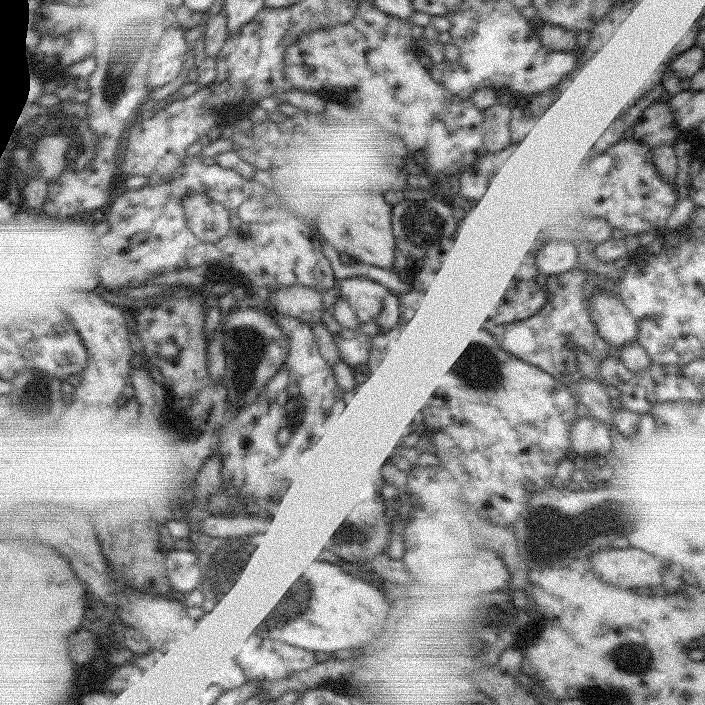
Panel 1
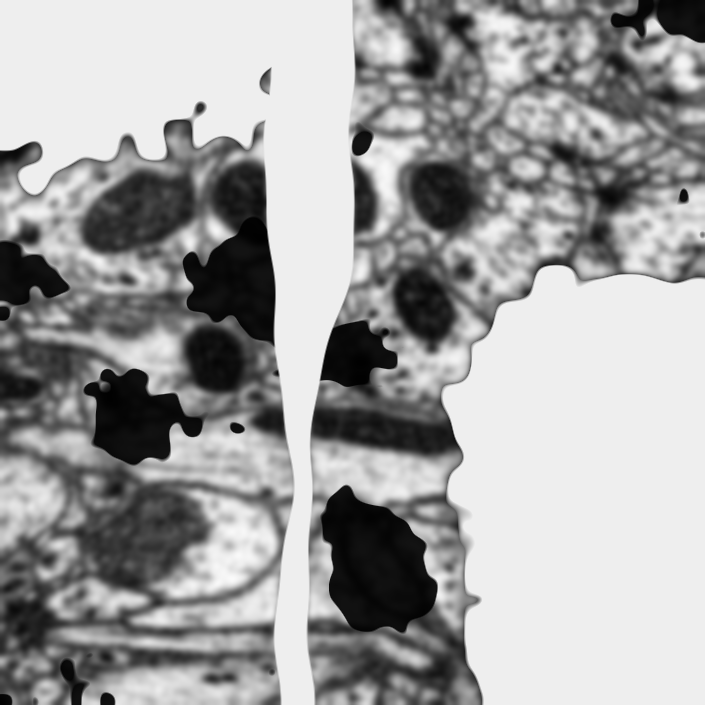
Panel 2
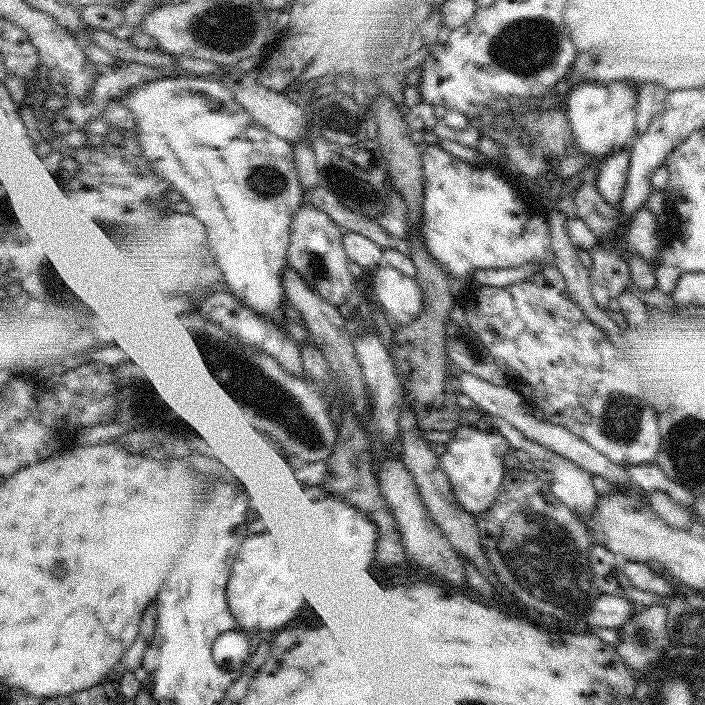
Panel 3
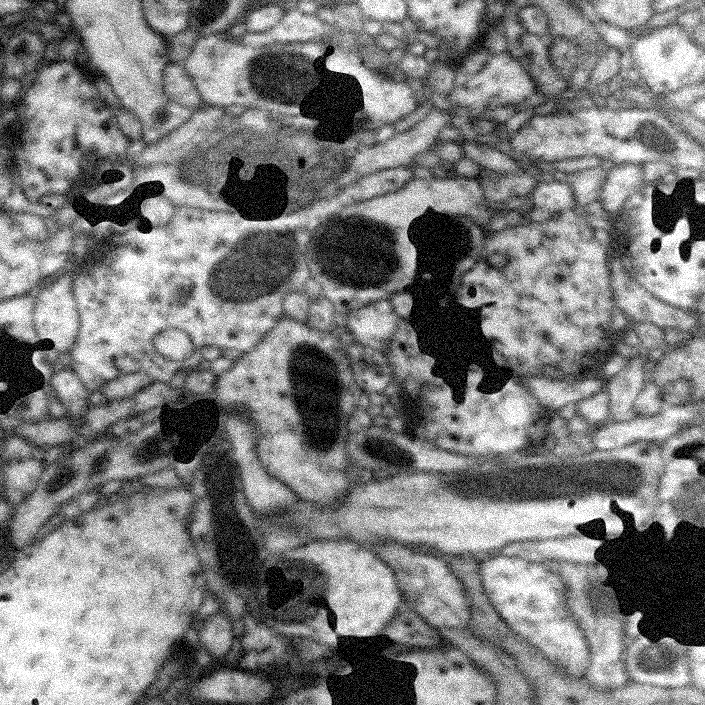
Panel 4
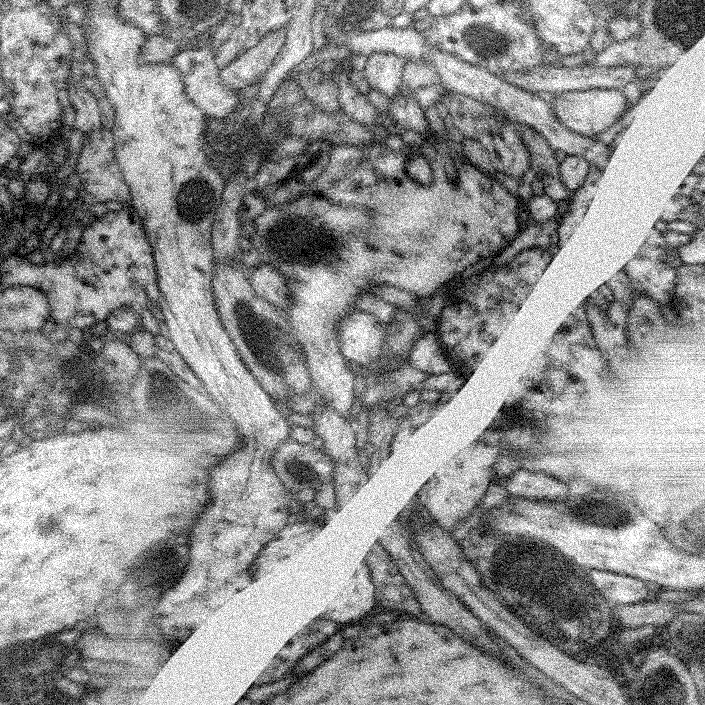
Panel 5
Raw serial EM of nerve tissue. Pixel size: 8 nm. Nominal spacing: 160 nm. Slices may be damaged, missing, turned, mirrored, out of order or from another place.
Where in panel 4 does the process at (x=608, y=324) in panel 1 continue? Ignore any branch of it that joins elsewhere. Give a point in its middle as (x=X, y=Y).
(x=633, y=300)

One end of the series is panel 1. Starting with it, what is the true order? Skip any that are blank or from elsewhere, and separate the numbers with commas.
1, 2, 4, 5, 3

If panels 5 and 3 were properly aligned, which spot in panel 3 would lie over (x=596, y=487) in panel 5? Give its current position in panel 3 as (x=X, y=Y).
(x=602, y=461)

